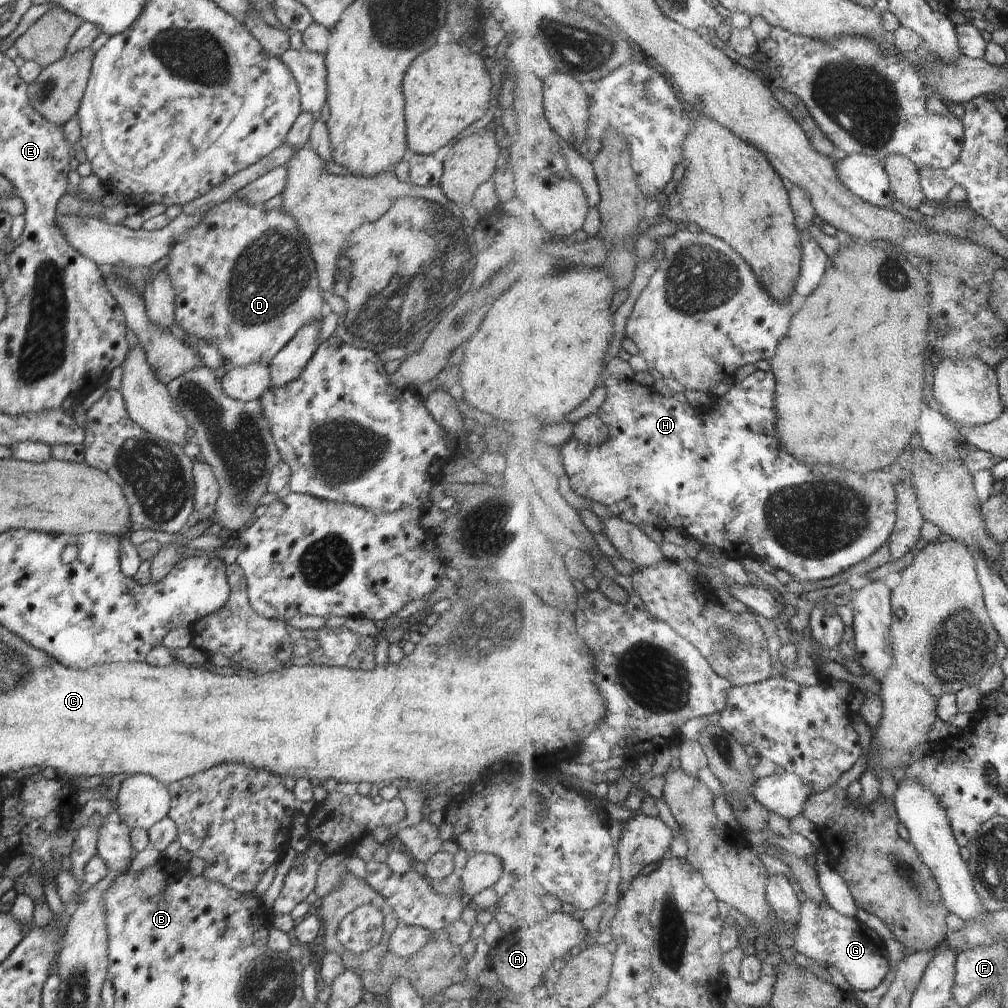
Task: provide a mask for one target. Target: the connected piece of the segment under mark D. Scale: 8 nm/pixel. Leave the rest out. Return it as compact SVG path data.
M230 199L224 203L220 203L206 212L203 221L192 229L185 240L178 242L171 250L170 261L165 271L171 278L173 289L175 290L175 322L185 330L186 334L194 335L209 342L216 347L218 352L223 356L225 362L231 362L234 367L243 367L252 363L264 363L269 365L270 361L276 354L280 352L292 340L300 327L308 323L321 322L323 292L319 287L319 276L312 258L306 237L300 232L294 218L288 213L272 208L270 211L263 207L263 204L251 207L246 201L241 199Z

